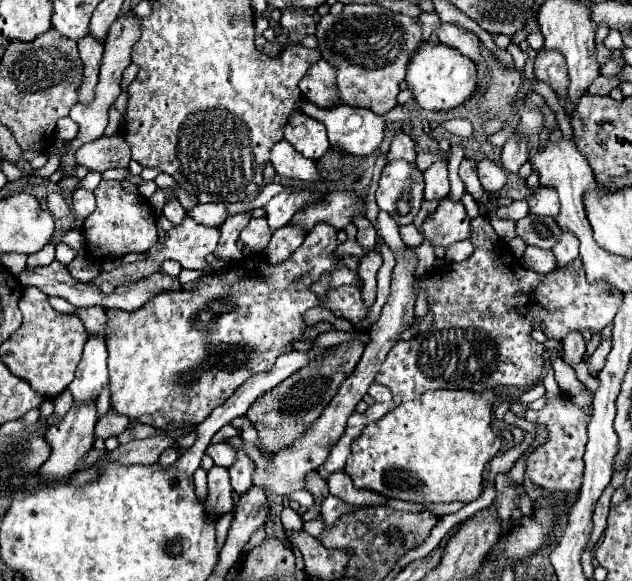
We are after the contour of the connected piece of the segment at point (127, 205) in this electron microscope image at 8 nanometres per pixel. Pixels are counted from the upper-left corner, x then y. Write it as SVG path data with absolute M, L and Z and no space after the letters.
M101 180L101 184L95 188L95 198L97 208L83 222L89 256L95 260L115 260L131 252L145 252L157 242L157 218L147 198L127 192L119 180Z

